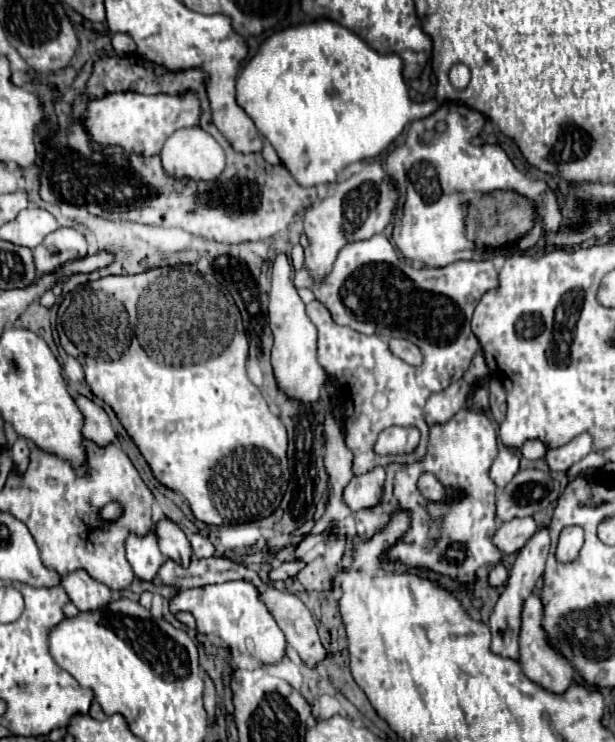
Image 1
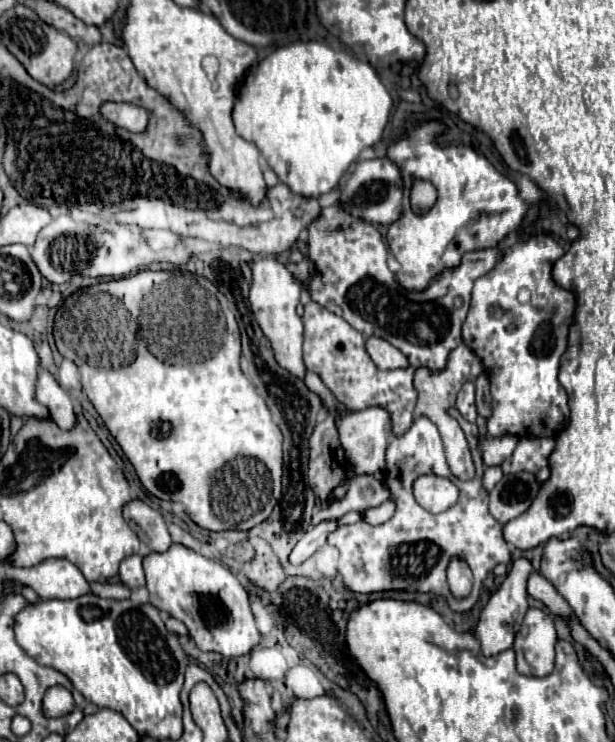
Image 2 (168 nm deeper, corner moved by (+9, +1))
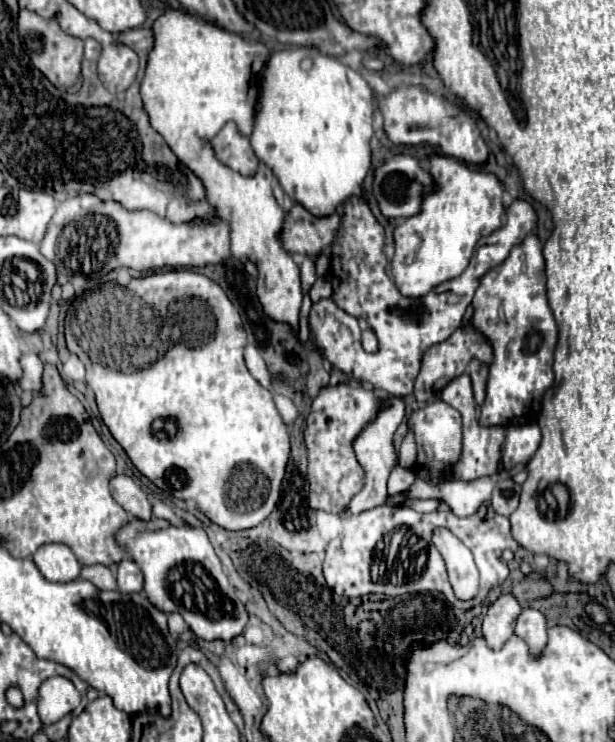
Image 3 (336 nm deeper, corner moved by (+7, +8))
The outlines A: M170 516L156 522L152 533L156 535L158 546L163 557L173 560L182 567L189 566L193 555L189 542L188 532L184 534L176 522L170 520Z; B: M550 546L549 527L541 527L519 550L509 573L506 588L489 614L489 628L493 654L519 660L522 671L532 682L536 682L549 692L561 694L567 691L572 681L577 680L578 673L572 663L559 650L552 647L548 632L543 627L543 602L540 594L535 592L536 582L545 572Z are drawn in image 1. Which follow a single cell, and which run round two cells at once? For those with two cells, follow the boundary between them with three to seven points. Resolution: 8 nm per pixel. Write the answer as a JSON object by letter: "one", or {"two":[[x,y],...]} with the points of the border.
{"A":"one","B":{"two":[[534,592],[523,602],[520,615],[520,628],[518,632],[519,659]]}}

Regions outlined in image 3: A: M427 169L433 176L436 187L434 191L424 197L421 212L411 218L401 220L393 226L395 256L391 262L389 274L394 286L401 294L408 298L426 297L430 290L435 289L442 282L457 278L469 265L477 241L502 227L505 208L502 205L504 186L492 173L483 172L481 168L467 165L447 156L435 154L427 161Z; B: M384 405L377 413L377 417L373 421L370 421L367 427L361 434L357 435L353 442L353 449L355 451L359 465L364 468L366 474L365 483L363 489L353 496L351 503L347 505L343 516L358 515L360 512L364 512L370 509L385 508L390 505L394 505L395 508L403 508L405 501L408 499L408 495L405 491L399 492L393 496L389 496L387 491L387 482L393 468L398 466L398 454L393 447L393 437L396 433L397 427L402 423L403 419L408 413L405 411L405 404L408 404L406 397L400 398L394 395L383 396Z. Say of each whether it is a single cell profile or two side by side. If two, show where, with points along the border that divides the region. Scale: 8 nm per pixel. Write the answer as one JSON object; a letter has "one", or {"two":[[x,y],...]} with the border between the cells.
{"A":"one","B":"one"}

